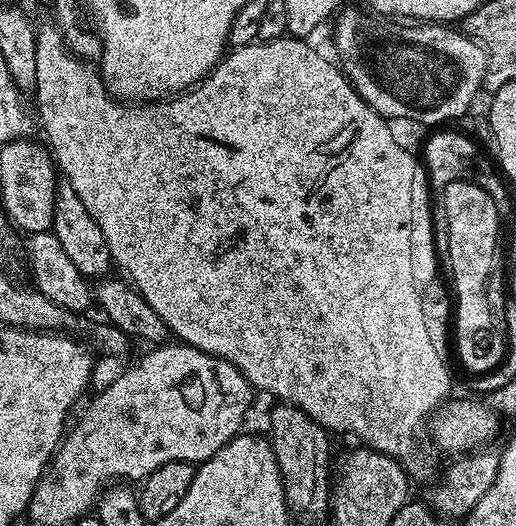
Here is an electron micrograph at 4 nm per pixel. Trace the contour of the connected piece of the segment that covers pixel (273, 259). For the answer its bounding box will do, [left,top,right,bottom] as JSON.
[33,25,453,479]

